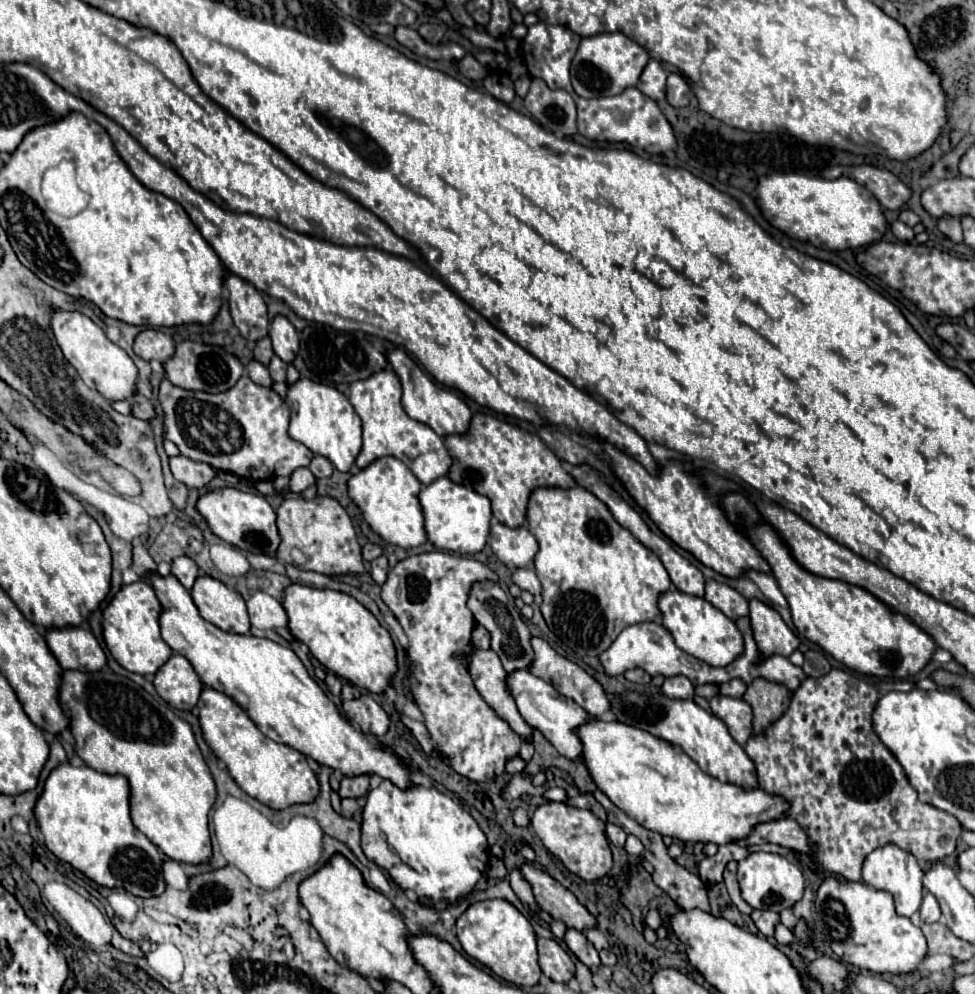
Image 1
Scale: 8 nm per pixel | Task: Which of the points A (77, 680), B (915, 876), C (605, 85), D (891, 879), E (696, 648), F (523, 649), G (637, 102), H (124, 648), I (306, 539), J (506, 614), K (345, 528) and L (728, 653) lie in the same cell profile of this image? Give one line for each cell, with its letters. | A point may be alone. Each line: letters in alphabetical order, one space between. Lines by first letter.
A
B D
C
E L
F J
G
H
I K

